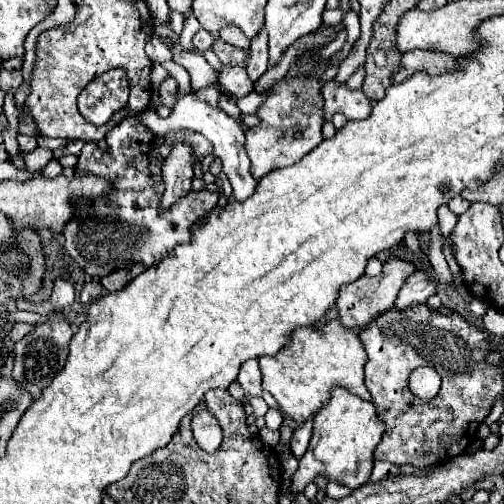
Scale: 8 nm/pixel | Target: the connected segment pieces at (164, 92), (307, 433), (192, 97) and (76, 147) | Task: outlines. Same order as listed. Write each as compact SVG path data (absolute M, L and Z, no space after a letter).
M171 77L167 81L163 81L161 87L159 87L159 97L161 97L161 103L165 107L173 109L175 101L177 101L177 81L171 79Z
M311 415L307 419L305 425L301 425L299 429L293 431L293 437L291 437L291 451L297 459L301 459L307 451L307 445L309 445L309 439L311 439L311 429L313 429L314 415Z
M191 89L187 95L183 95L175 109L171 111L171 115L167 119L160 118L156 111L150 111L146 109L139 114L139 118L143 119L143 123L157 135L165 135L167 131L173 131L173 129L191 129L191 131L199 131L201 135L205 135L213 147L215 147L215 155L221 159L221 165L223 165L223 173L227 175L227 179L231 181L233 185L233 197L235 201L245 201L247 197L251 197L255 193L255 187L257 187L257 181L253 179L251 171L249 171L249 157L245 153L245 135L243 135L243 129L241 125L231 119L227 113L223 113L219 107L211 107L207 101L199 99L197 95L197 89Z
M80 140L69 141L65 147L53 150L54 158L58 159L61 156L69 154L78 156L81 153L81 149L83 148L84 144L85 143Z

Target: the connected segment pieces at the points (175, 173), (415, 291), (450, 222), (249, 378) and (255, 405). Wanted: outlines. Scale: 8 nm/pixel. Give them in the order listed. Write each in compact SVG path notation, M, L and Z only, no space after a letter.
M175 143L169 157L163 161L161 173L165 181L165 195L161 207L173 205L177 199L191 191L193 181L193 147L189 143Z
M417 271L415 275L409 277L409 281L399 291L395 309L405 309L409 305L425 303L435 293L437 293L437 281L433 277L429 277L425 271Z
M441 205L441 207L439 207L439 225L441 225L441 231L443 231L445 237L447 237L447 235L451 233L451 229L455 227L455 221L457 221L457 217L449 211L449 207L447 207L447 205Z
M249 359L249 361L243 363L237 381L245 389L247 395L261 395L263 393L263 389L261 389L261 369L259 369L257 359Z
M250 397L248 398L249 404L253 409L253 416L255 418L264 417L269 407L262 397Z

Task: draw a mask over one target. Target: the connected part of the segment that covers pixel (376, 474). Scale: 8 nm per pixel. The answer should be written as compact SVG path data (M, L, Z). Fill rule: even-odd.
M374 461L370 475L370 482L375 483L377 481L381 481L388 475L400 475L398 466L387 461Z

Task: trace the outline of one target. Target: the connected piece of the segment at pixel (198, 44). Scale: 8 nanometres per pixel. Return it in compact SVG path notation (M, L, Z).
M205 29L197 31L195 37L193 37L193 45L195 45L195 49L201 49L201 53L207 51L207 49L211 49L211 45L213 45L213 37L211 37L211 33L205 31Z

